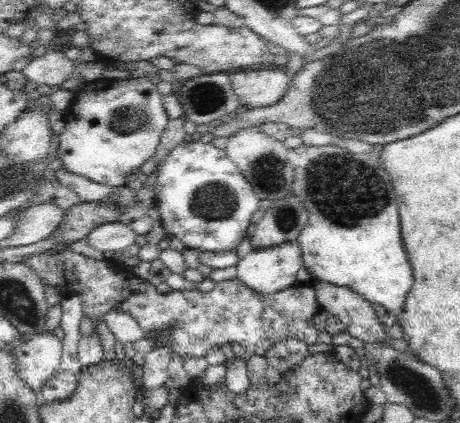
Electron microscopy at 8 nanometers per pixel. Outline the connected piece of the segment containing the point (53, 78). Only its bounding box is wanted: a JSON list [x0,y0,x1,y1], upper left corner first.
[21,50,76,86]

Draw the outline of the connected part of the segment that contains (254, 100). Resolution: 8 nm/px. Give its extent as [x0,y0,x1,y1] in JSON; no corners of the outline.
[230,61,291,108]

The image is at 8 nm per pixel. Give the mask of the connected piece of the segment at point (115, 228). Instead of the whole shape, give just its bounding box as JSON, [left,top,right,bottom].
[85,221,137,255]

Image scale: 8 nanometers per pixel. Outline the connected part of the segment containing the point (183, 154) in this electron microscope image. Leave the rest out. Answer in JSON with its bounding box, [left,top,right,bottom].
[154,139,261,252]

